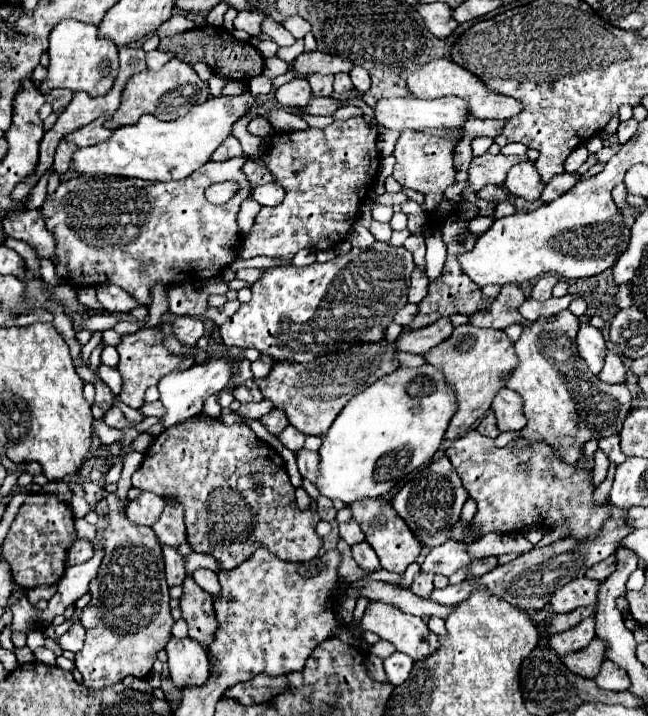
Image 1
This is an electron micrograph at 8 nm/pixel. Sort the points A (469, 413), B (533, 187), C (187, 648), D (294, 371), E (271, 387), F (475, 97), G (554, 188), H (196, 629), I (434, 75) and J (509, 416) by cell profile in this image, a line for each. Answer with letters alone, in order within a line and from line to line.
A
B
C
D E
F I
G
H
J

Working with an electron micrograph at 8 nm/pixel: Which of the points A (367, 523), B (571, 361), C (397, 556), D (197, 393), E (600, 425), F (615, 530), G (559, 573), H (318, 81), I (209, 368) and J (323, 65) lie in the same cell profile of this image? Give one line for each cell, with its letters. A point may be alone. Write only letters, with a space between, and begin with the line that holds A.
A C
B E
D I
F G
H
J

